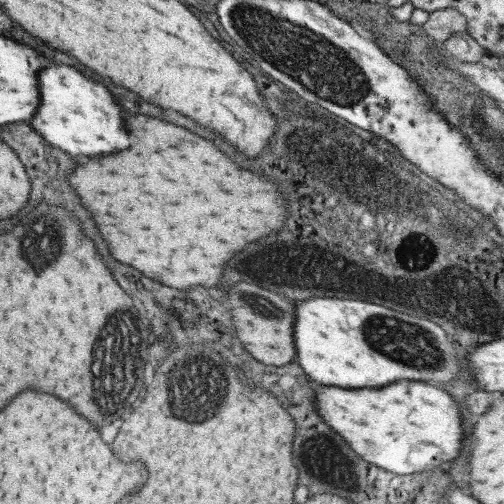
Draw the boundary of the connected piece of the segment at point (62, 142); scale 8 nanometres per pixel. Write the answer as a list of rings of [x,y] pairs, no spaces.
[[[48,66],[40,72],[40,94],[42,102],[38,114],[32,116],[23,126],[28,126],[42,134],[52,146],[82,156],[114,154],[130,146],[128,132],[124,132],[124,122],[120,116],[120,106],[106,86],[88,80],[82,72],[70,66]]]

